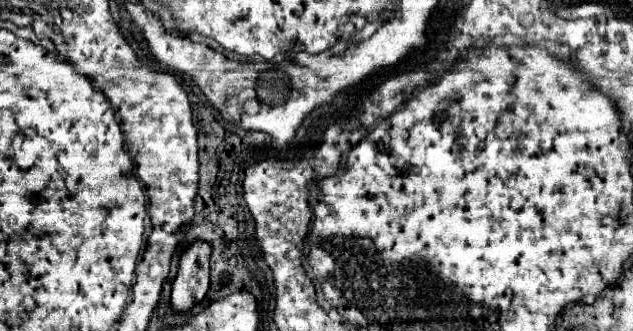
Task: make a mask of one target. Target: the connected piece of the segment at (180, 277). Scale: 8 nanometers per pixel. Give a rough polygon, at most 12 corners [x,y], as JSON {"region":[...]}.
{"region":[[211,246],[183,252],[171,308],[189,312],[209,292]]}

